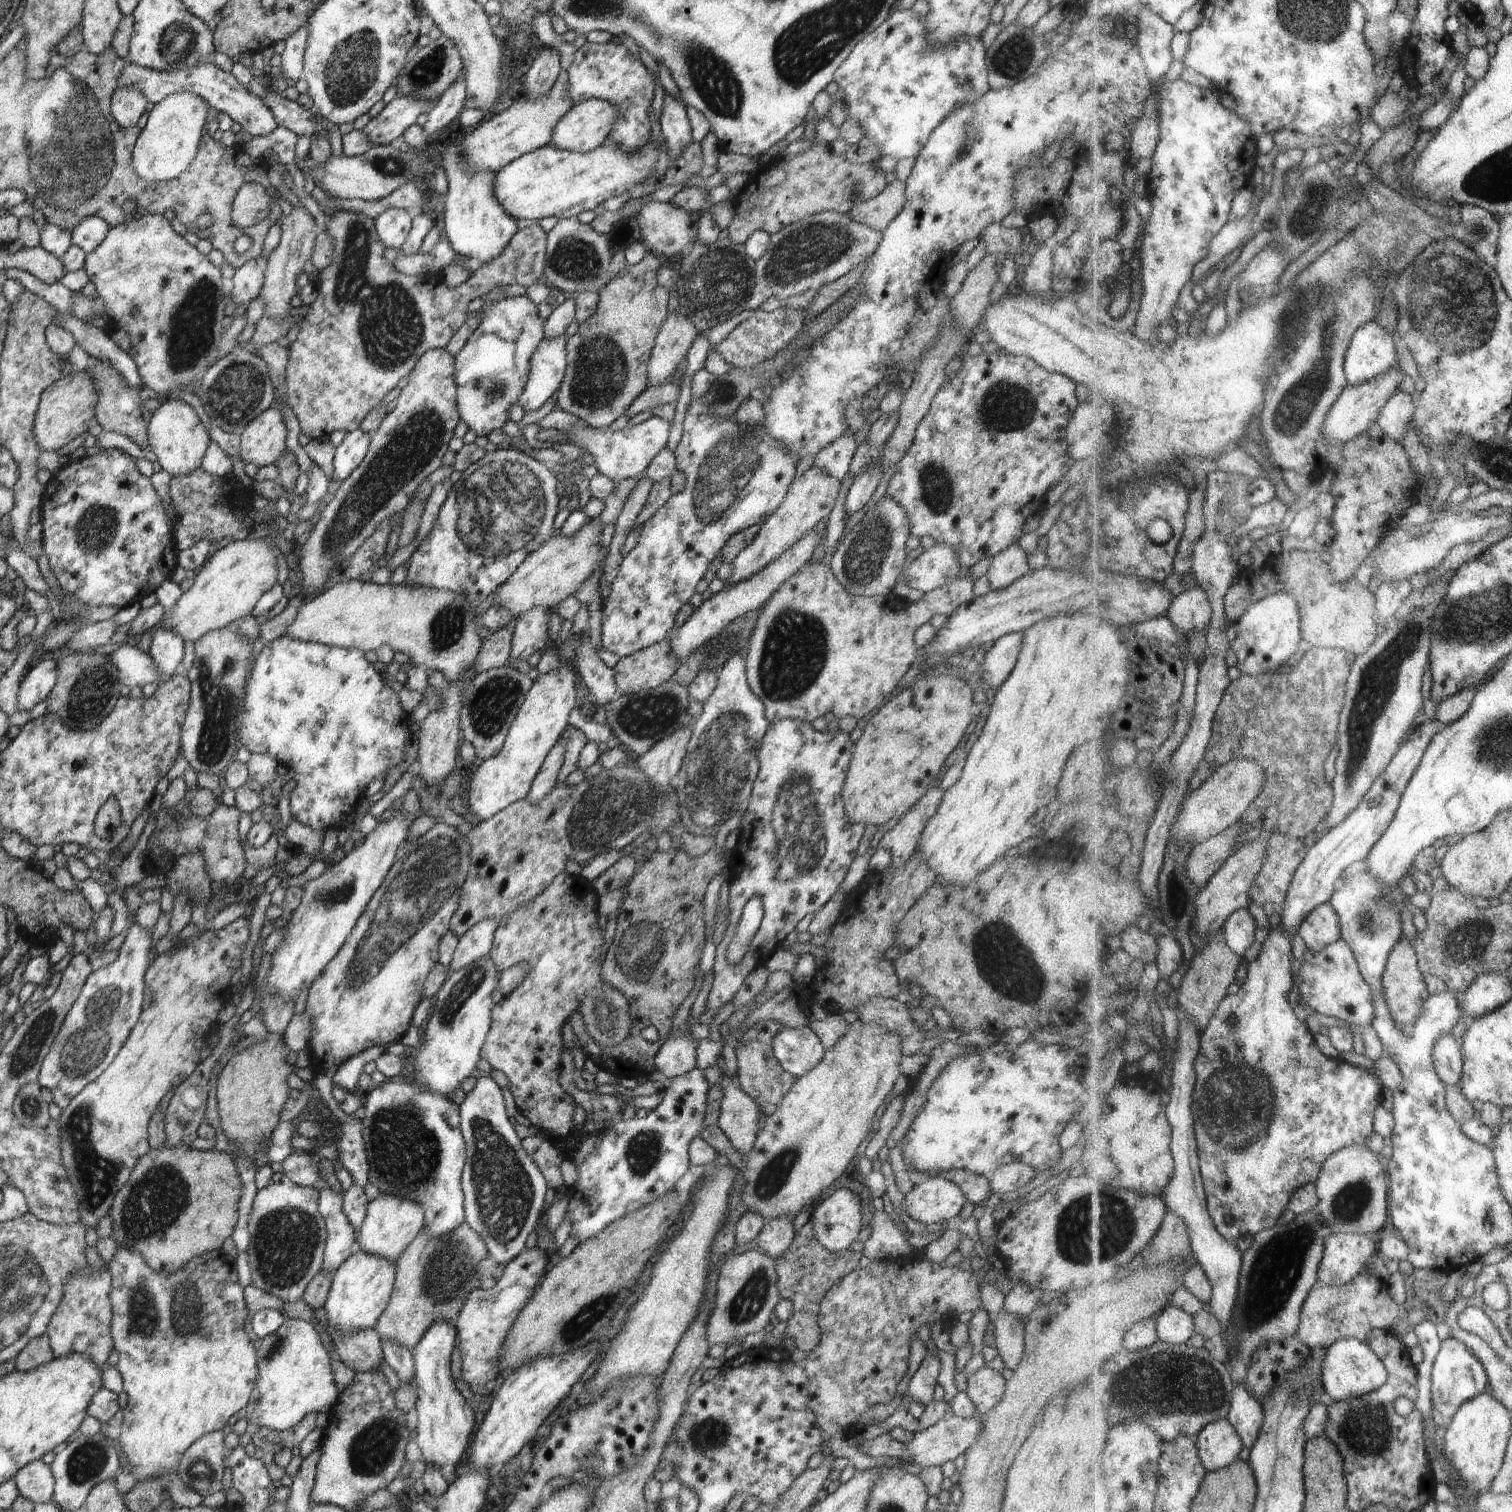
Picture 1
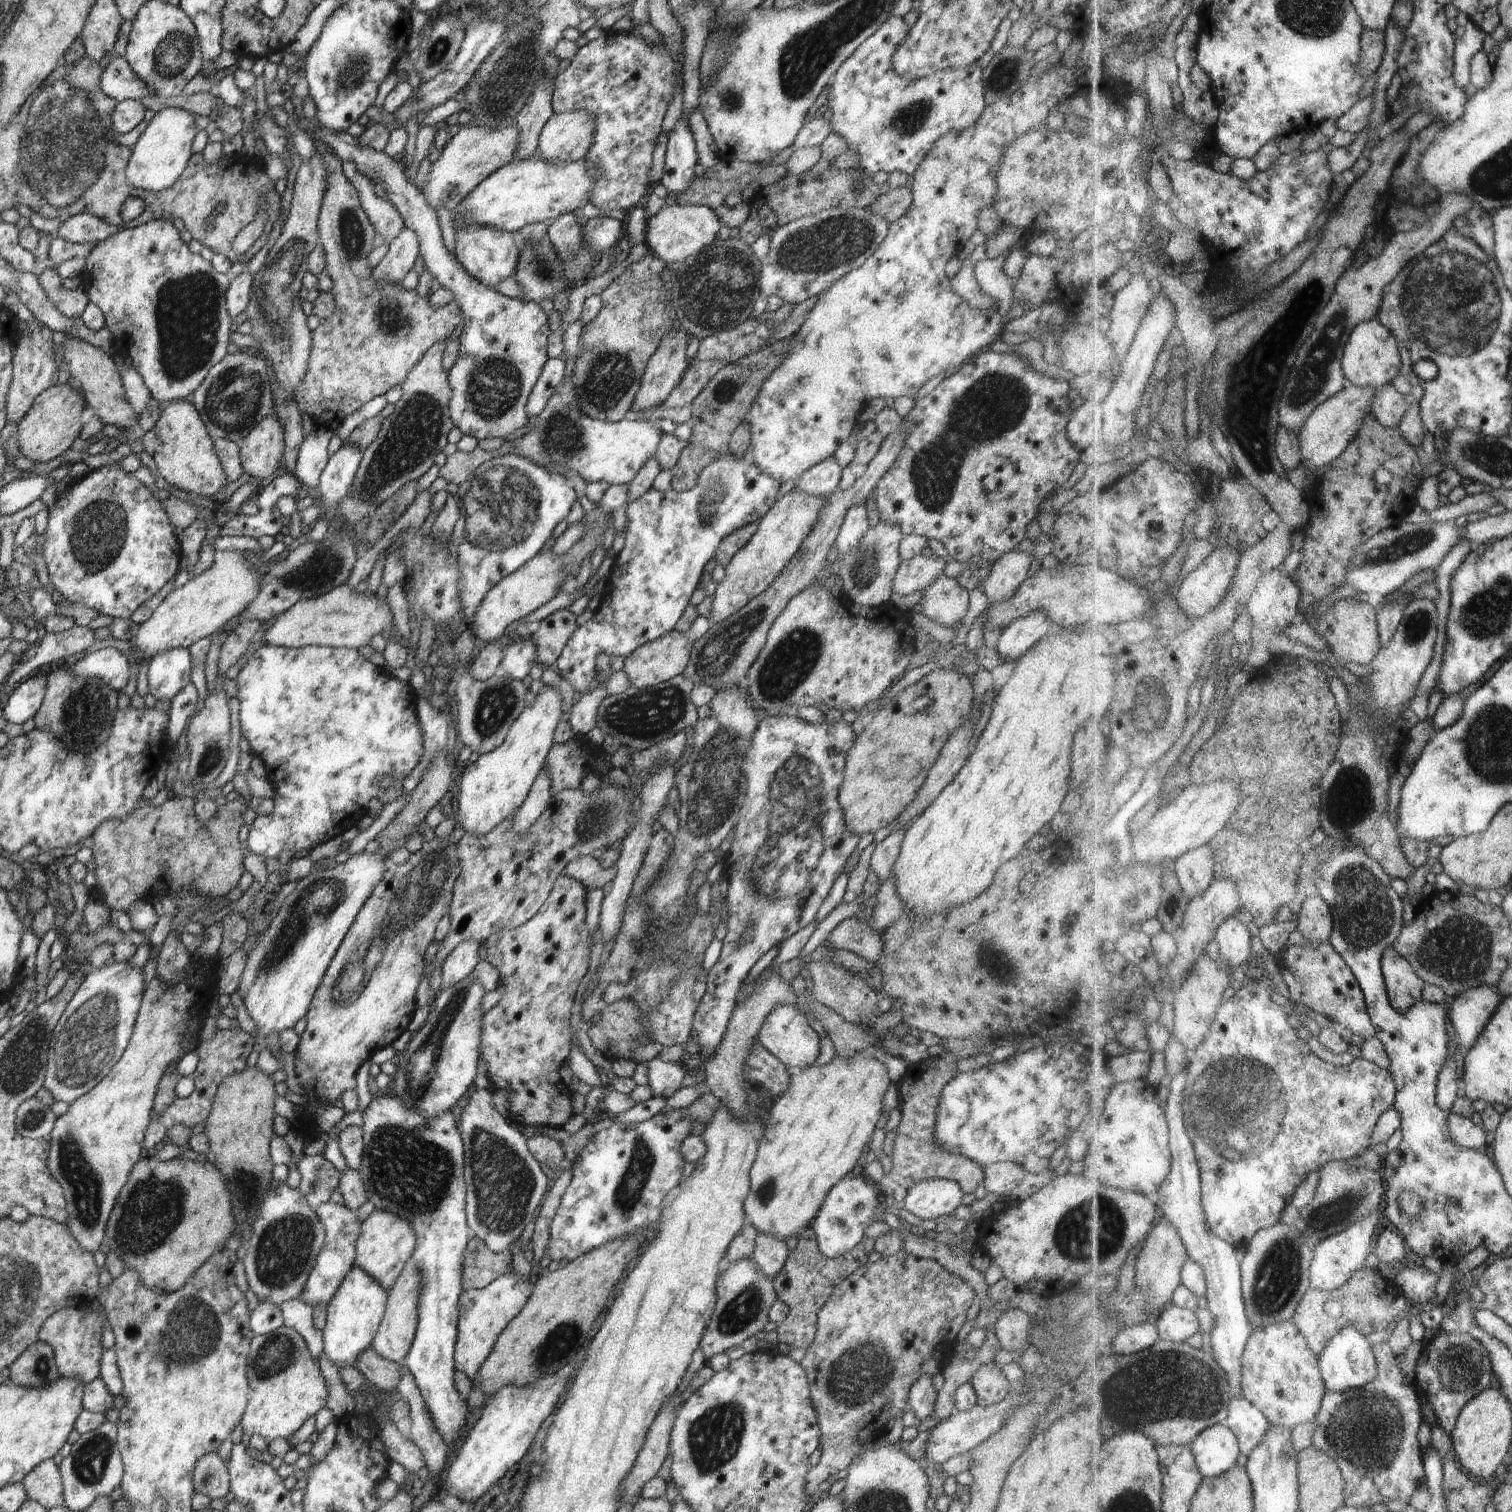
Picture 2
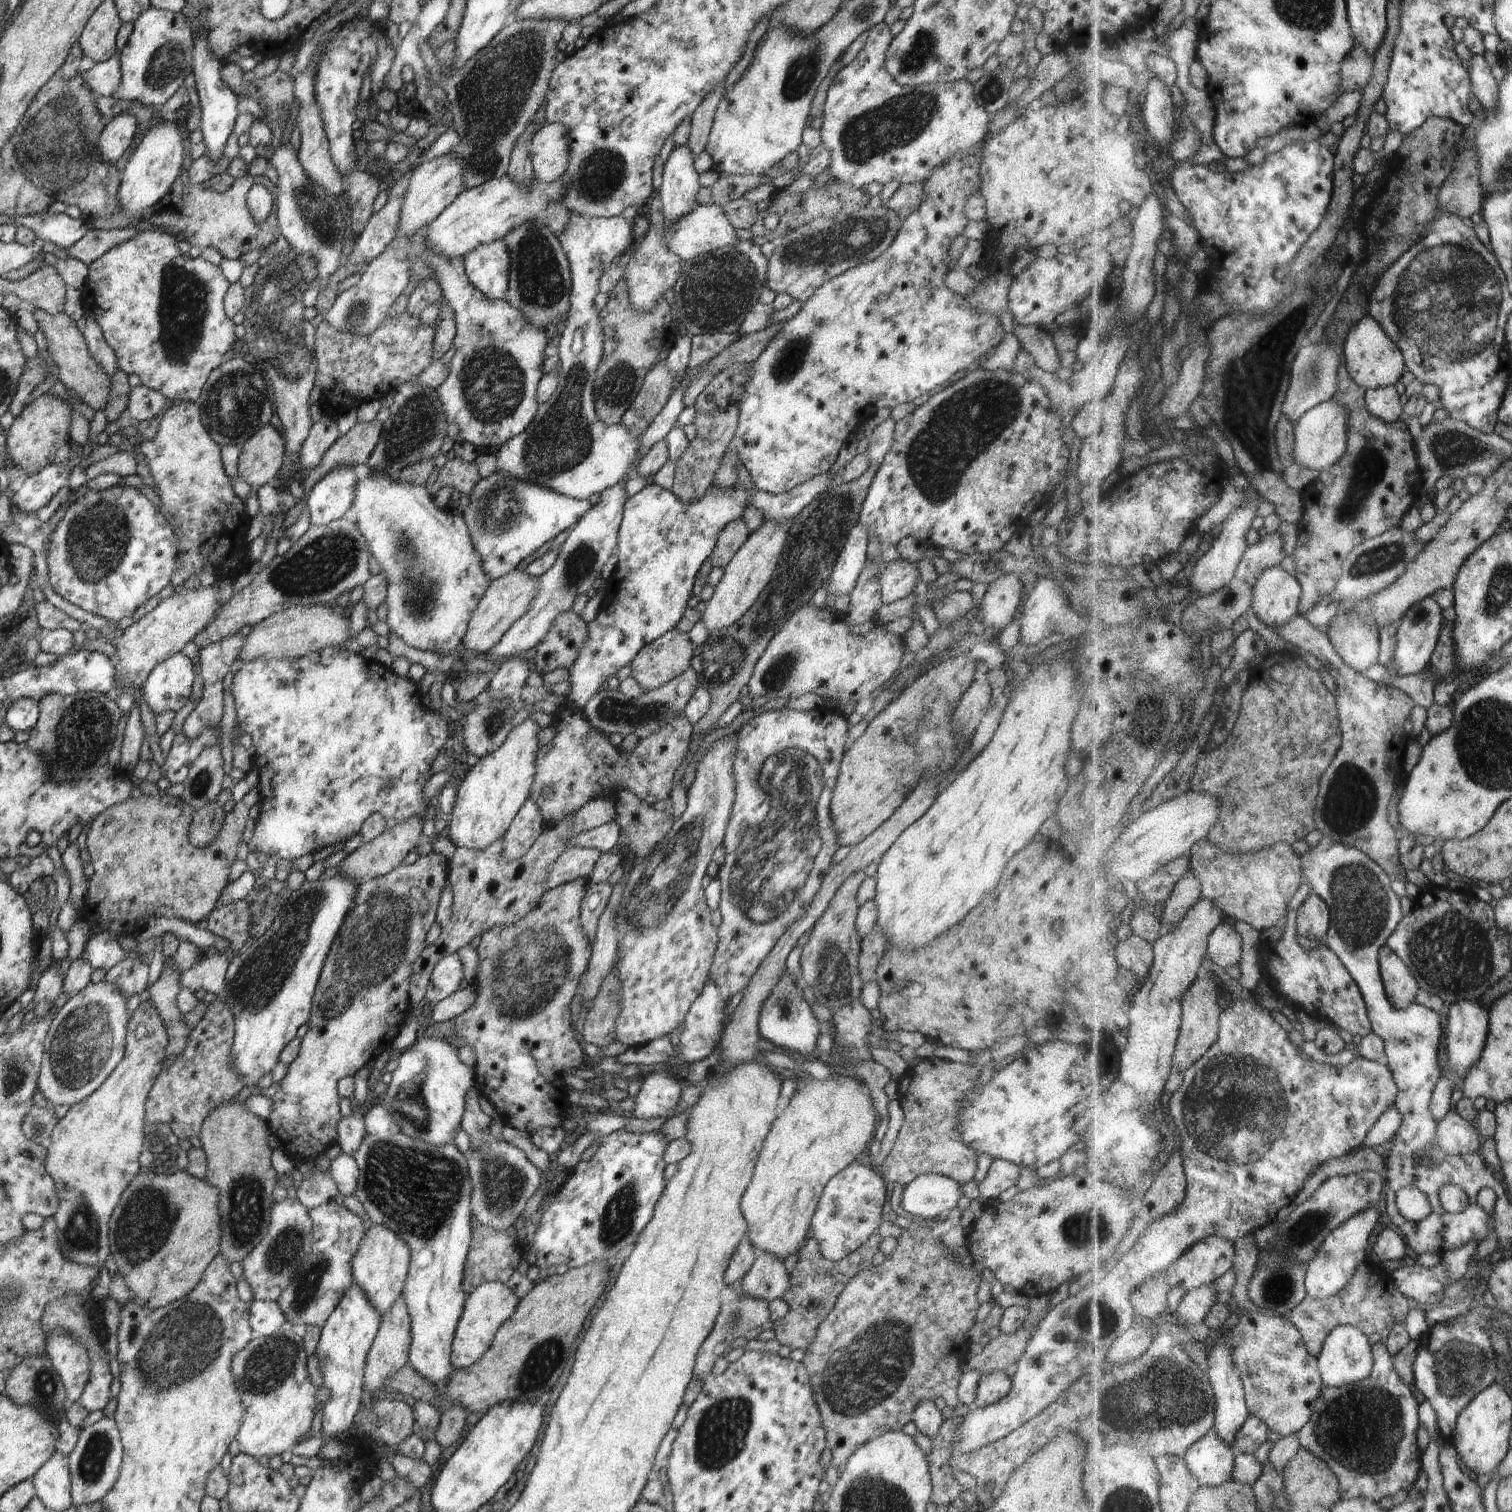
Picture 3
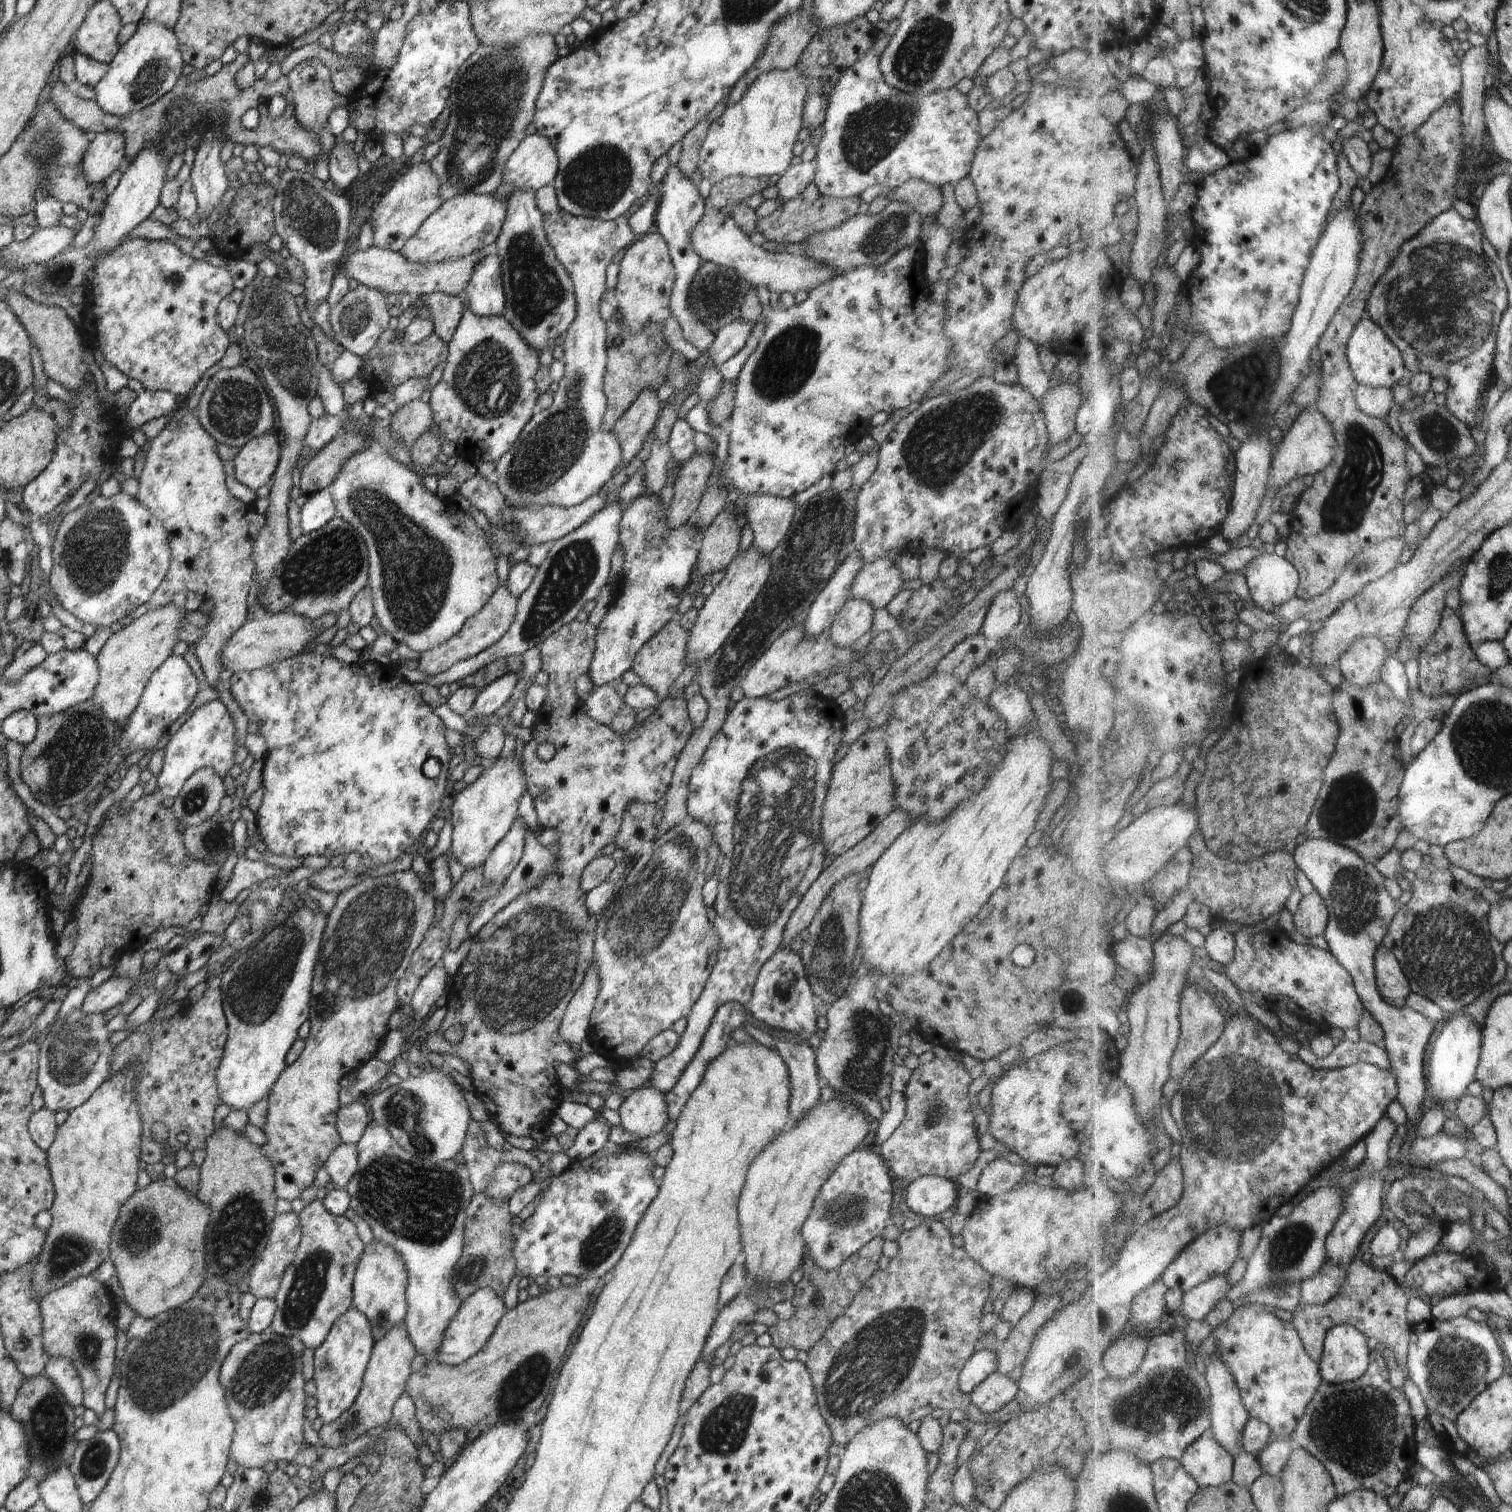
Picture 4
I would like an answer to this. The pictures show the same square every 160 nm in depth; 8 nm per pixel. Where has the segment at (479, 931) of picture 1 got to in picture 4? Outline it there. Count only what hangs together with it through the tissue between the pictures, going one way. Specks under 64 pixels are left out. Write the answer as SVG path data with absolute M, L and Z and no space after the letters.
M441 963L435 965L424 978L412 996L412 1016L409 1020L421 1020L436 1007L440 996L447 993L447 988L452 982Z

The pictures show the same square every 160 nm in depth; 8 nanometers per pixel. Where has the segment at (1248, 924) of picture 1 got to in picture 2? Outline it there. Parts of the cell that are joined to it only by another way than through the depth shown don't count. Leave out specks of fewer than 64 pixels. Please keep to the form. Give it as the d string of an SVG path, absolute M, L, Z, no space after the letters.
M1229 918L1219 928L1216 940L1222 960L1226 960L1232 969L1252 962L1252 932L1242 920Z

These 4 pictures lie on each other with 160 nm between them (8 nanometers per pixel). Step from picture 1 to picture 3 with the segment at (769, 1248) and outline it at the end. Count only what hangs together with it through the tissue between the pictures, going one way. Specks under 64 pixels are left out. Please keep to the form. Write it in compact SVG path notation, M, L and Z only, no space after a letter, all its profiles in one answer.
M758 1247L755 1254L753 1265L741 1280L743 1291L768 1302L782 1299L789 1287L789 1273L784 1267L784 1260Z

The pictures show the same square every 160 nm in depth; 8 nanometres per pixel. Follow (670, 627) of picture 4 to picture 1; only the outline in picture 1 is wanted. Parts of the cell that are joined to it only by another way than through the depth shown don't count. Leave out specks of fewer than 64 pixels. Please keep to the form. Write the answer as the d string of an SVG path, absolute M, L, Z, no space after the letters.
M664 639L627 657L622 657L613 667L618 690L617 696L639 693L641 690L650 690L666 681L670 681L670 677L677 671L679 664L671 653L668 639Z

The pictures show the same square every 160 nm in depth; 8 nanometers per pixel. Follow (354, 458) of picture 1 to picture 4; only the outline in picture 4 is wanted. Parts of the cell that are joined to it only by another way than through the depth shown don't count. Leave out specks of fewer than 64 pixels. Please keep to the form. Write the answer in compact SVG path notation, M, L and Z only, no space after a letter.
M329 488L311 495L301 509L300 528L304 534L319 530L337 517Z

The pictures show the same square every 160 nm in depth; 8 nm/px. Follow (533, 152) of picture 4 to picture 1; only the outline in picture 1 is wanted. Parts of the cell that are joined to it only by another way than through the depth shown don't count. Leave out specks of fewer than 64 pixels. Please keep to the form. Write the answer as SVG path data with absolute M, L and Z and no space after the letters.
M591 98L574 106L560 119L550 145L585 153L609 138L619 110L604 99Z

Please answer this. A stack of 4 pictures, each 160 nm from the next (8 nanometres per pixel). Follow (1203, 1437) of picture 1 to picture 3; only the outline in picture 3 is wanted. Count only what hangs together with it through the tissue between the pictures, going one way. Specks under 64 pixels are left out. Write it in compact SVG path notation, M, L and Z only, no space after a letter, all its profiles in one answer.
M1212 1429L1192 1446L1186 1460L1189 1467L1199 1476L1202 1486L1218 1486L1235 1478L1237 1455L1237 1450L1232 1442L1220 1437L1220 1434Z

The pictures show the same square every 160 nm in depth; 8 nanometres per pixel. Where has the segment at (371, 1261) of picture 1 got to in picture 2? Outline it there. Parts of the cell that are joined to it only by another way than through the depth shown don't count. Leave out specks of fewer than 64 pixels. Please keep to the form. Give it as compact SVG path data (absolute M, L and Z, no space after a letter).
M354 1266L343 1278L327 1304L326 1327L323 1328L323 1351L339 1366L355 1366L359 1354L371 1346L382 1322L388 1291L368 1271Z

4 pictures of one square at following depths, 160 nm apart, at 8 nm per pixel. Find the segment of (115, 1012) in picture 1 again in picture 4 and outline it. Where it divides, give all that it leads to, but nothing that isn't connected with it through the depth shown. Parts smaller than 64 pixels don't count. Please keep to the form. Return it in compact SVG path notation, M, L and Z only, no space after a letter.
M78 1008L68 1018L64 1018L64 1020L57 1019L47 1031L42 1033L42 1036L36 1039L36 1044L39 1046L37 1084L40 1091L42 1091L46 1109L55 1114L60 1110L70 1112L84 1104L108 1079L108 1072L111 1072L110 1056L112 1056L114 1045L110 1044L112 1033L106 1028L106 1025L104 1013L84 1014Z

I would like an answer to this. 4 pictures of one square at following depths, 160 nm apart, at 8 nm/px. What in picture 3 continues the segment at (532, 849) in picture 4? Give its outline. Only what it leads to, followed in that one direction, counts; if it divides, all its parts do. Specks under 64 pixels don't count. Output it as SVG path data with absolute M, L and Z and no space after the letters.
M570 847L558 857L549 873L547 890L579 878L588 880L601 854L596 848Z

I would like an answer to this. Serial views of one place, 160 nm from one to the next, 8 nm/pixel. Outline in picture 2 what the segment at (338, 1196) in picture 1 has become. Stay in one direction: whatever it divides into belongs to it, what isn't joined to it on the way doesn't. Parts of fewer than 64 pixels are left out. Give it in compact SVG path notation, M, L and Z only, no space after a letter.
M328 1201L315 1208L315 1213L322 1221L325 1228L325 1241L322 1250L316 1257L314 1268L311 1270L303 1293L301 1294L306 1304L312 1308L316 1305L326 1305L330 1302L332 1295L339 1288L343 1278L355 1264L356 1241L361 1234L361 1221L358 1213L350 1210L344 1205Z

